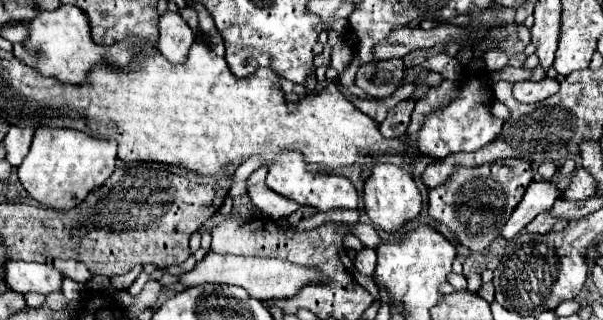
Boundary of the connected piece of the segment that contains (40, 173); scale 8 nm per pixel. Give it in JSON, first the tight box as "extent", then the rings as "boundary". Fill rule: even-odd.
{"extent":[18,127,116,211],"boundary":[[[38,127],[30,153],[18,167],[18,177],[32,199],[46,207],[66,211],[76,207],[94,187],[100,187],[112,175],[116,159],[116,143],[112,139],[98,139],[64,127]]]}

